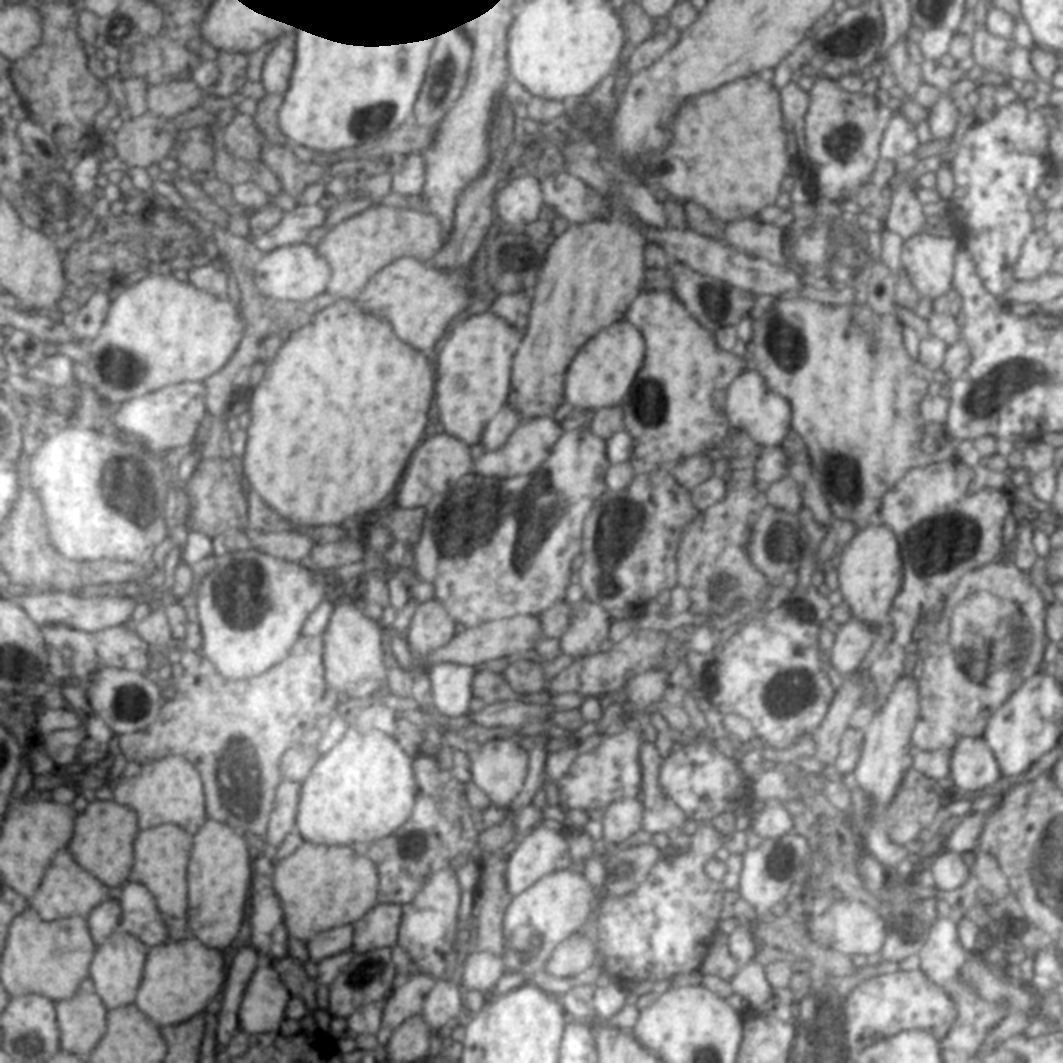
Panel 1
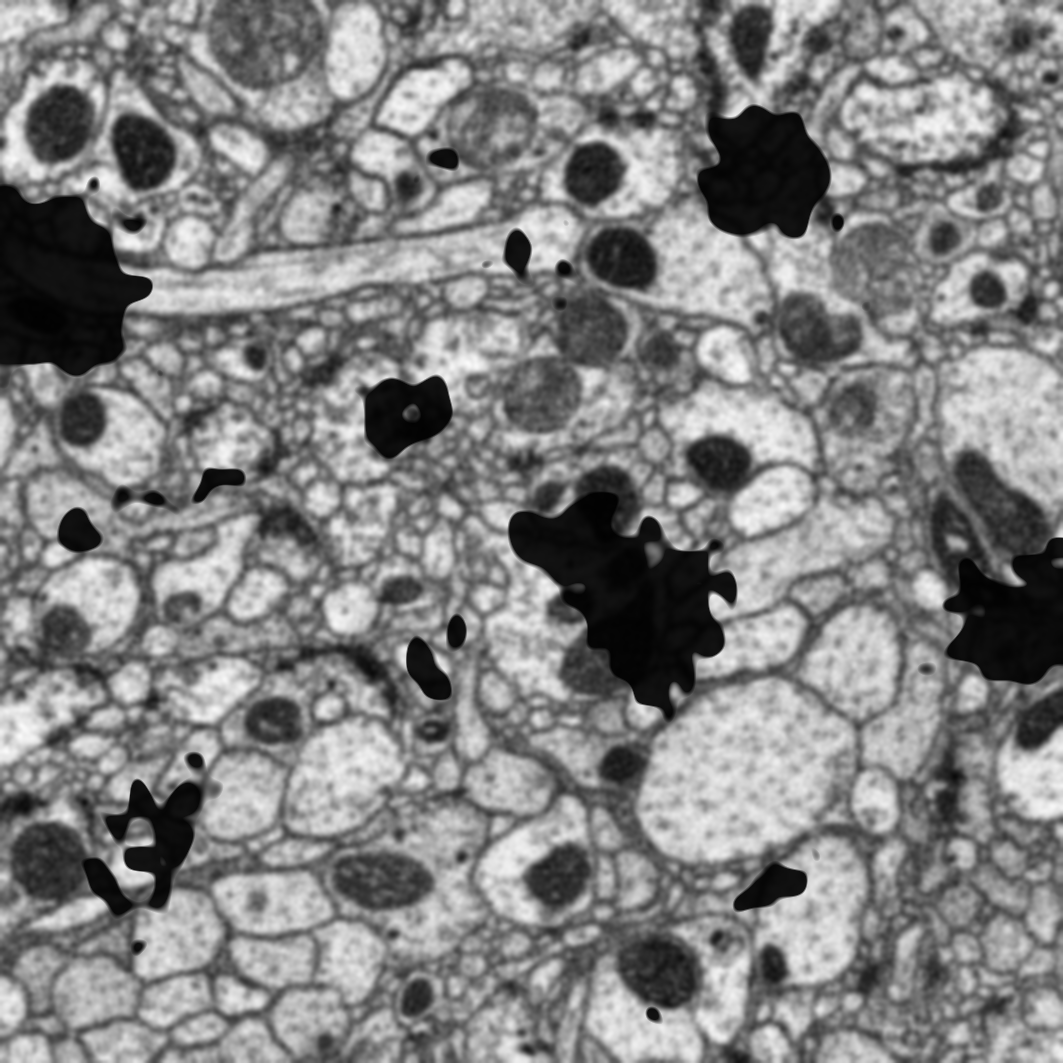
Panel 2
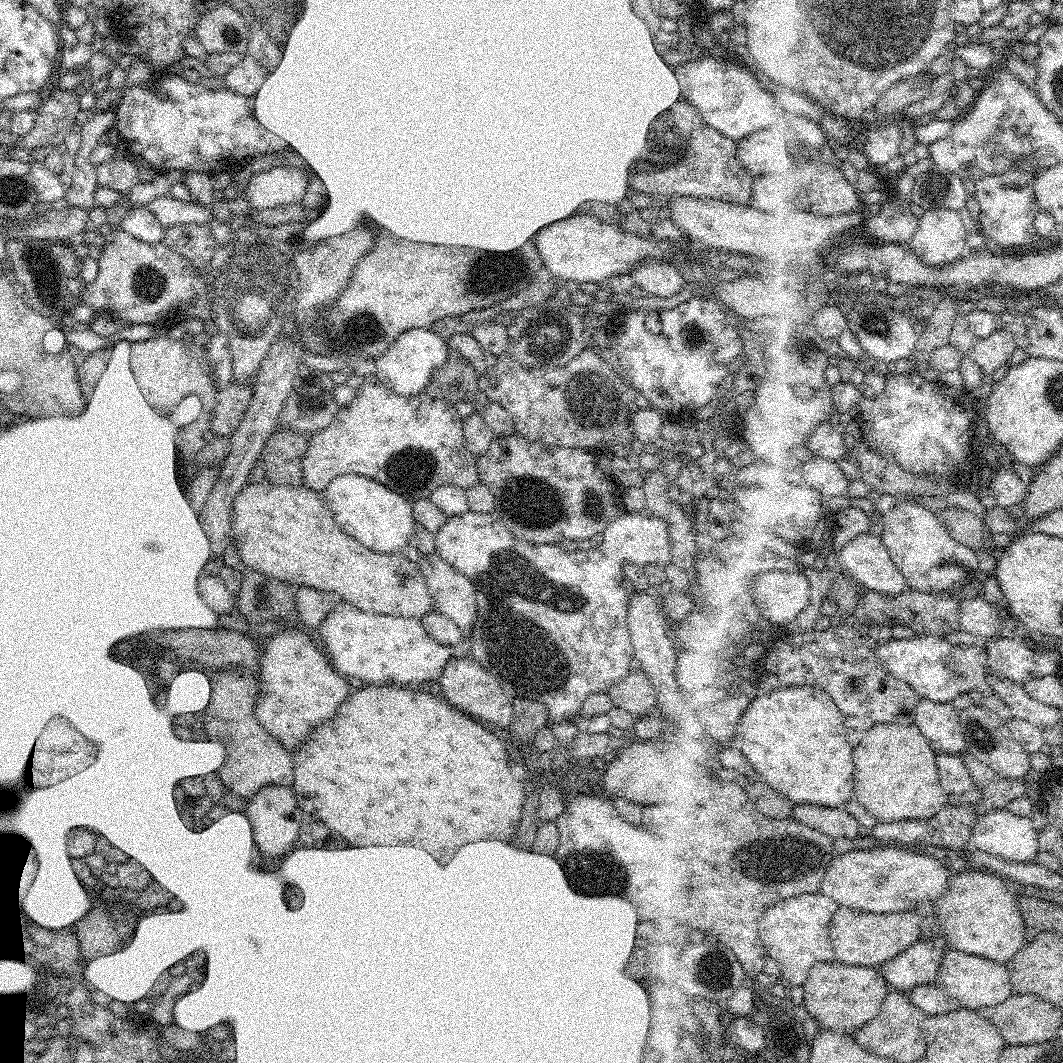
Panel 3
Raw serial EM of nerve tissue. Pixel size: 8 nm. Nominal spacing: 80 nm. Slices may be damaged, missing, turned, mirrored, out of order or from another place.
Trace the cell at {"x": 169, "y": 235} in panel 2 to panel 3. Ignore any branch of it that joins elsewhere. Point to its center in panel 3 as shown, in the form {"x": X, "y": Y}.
{"x": 941, "y": 237}

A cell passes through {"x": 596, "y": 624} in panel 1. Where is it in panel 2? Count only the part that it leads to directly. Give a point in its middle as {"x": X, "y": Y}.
{"x": 542, "y": 640}

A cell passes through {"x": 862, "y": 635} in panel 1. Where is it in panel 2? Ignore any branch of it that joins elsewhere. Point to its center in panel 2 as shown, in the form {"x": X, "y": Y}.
{"x": 463, "y": 294}

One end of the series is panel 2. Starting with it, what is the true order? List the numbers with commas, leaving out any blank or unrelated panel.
2, 3, 1

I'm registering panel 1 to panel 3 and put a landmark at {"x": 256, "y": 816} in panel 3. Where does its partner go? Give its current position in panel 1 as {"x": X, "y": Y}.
{"x": 304, "y": 253}

